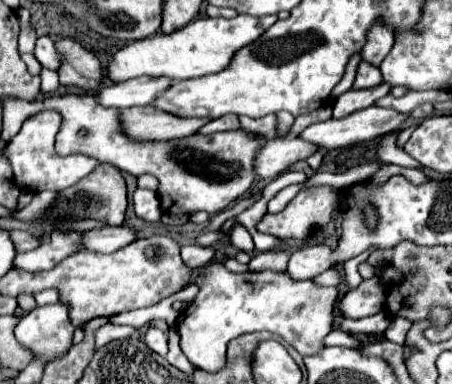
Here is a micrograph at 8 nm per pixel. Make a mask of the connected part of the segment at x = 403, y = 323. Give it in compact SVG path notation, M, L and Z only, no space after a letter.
M395 319L395 321L391 321L391 325L387 327L385 337L387 337L389 341L397 343L397 345L403 345L403 343L405 343L405 335L407 335L409 329L411 329L411 321L407 321L407 319Z

